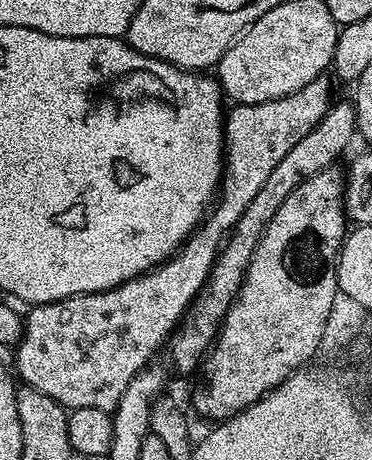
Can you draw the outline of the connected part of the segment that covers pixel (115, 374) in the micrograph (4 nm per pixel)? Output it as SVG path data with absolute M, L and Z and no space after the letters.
M329 78L313 79L304 89L292 93L288 97L280 97L276 101L263 103L240 103L230 108L224 115L226 145L224 148L224 170L222 182L217 196L205 219L190 238L178 248L174 258L167 259L158 267L146 271L142 275L121 283L100 293L91 295L73 295L59 303L43 303L29 308L25 312L22 325L22 339L16 345L16 375L25 386L36 389L40 393L48 393L52 401L62 407L76 409L104 409L113 413L118 408L120 397L124 397L124 389L151 362L150 359L158 350L163 350L172 332L181 324L188 308L197 299L206 278L214 267L218 252L224 246L224 240L233 231L236 221L240 221L244 209L248 209L252 197L260 193L260 185L268 181L272 169L280 165L280 160L293 149L303 137L308 137L312 129L326 115L332 106L330 99Z

